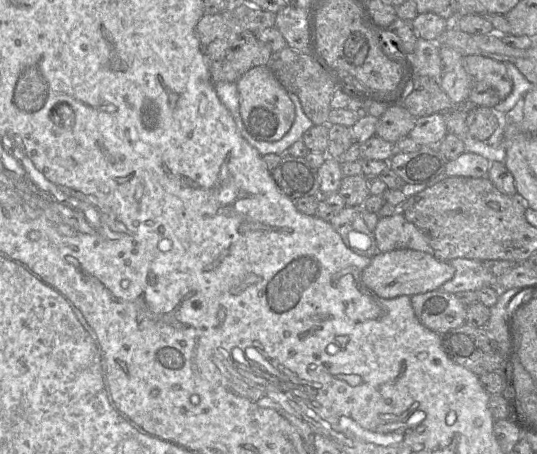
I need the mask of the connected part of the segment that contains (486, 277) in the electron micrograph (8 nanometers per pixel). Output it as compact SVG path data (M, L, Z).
M456 258L449 263L454 267L455 274L439 288L441 291L456 294L462 291L479 291L486 286L496 286L497 278L482 261Z

